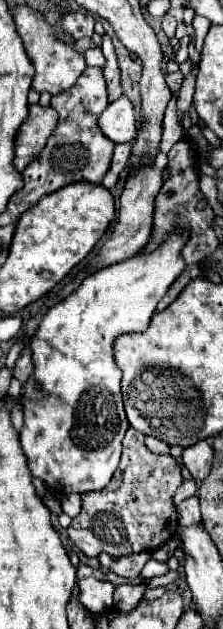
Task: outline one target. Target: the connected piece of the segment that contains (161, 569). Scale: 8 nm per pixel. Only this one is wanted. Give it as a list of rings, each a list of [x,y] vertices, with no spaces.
[[[150,559],[144,569],[142,569],[142,577],[144,579],[152,579],[152,577],[158,577],[158,575],[168,575],[170,569],[168,569],[168,563],[160,563],[156,559]]]

